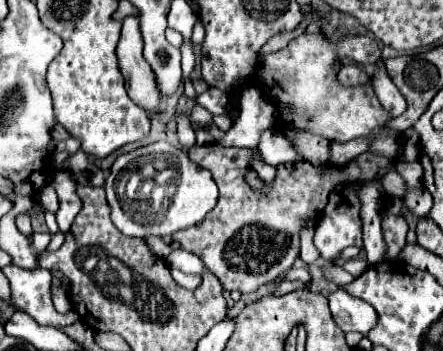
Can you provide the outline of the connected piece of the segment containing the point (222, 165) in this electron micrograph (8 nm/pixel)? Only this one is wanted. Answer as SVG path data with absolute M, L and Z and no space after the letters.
M216 143L202 147L196 145L192 151L188 151L188 157L196 165L212 173L212 179L220 189L220 199L216 209L212 209L202 223L174 233L174 239L182 245L182 249L198 255L206 269L218 277L226 291L240 293L256 291L258 287L272 283L294 265L300 253L300 231L304 229L304 221L322 213L324 197L336 183L370 181L384 177L390 169L394 169L394 163L390 163L386 157L372 153L362 153L348 165L332 167L326 171L312 167L308 161L292 163L288 167L278 167L272 191L258 195L244 181L252 153L256 153L256 149L220 147Z

